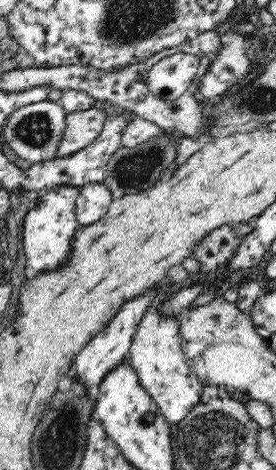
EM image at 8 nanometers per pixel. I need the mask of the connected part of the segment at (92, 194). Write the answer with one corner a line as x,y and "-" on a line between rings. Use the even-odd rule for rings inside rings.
102,183
81,187
76,198
76,220
79,226
89,226
101,220
113,199
111,191

